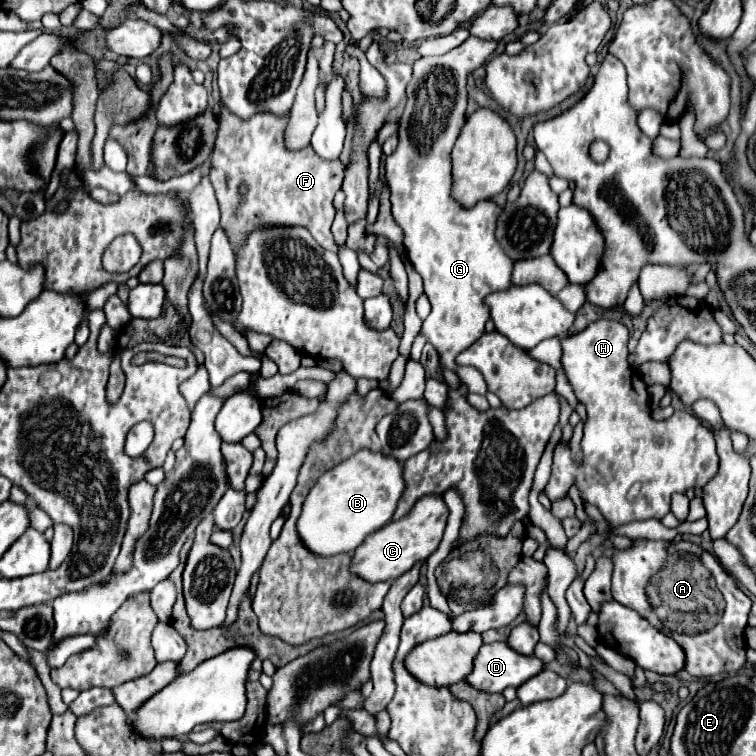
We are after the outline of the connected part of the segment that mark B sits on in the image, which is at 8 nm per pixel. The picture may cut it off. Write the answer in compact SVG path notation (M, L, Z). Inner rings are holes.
M356 452L348 460L336 464L314 484L304 500L298 532L306 548L320 556L354 552L362 540L386 526L396 512L400 496L404 496L404 472L398 460L382 452Z

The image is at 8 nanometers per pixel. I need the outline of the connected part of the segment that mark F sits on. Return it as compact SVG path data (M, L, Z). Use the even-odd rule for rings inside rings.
M224 106L218 116L220 128L216 138L216 148L212 154L210 182L216 190L222 220L220 226L232 236L230 240L244 240L244 236L256 226L304 226L316 238L316 242L336 252L336 244L330 232L334 220L332 200L342 186L344 166L340 160L322 160L310 146L292 152L284 146L284 128L288 118L278 118L272 114L256 114L250 120L242 120L228 112ZM238 184L248 184L246 202L240 206L240 216L234 216L236 188Z

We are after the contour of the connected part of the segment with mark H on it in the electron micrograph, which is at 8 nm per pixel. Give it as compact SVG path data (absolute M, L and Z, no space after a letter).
M598 320L584 332L564 338L562 366L578 400L586 404L588 420L582 438L584 462L580 466L570 460L570 450L566 444L558 444L554 450L552 476L544 488L550 500L566 496L570 484L576 482L584 500L598 506L602 516L612 526L622 526L634 520L666 516L670 512L670 496L674 492L684 494L688 488L702 488L718 472L714 432L710 432L710 428L702 420L698 420L687 410L675 411L670 420L658 421L652 417L647 385L628 364L628 328L624 324L616 320Z

